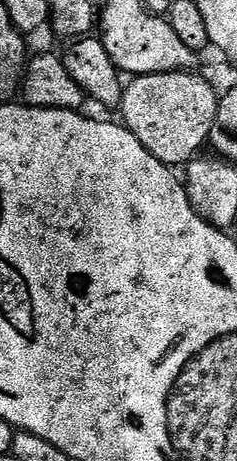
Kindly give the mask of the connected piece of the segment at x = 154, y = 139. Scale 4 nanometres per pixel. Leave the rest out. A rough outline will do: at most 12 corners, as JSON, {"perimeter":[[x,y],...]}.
{"perimeter":[[199,72],[146,73],[123,124],[160,162],[209,144],[218,93]]}

